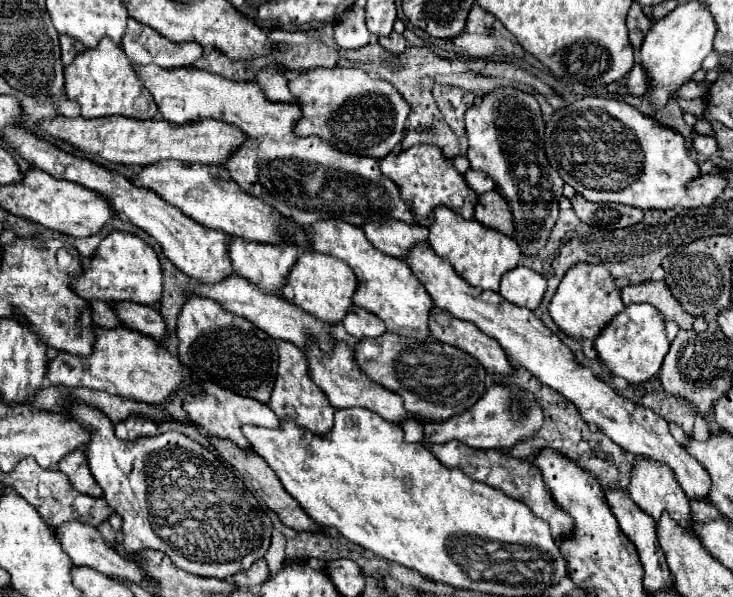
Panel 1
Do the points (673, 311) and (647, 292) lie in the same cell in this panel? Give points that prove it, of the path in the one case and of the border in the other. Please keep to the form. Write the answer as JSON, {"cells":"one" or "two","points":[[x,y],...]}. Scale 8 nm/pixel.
{"cells":"one","points":[[657,300]]}

